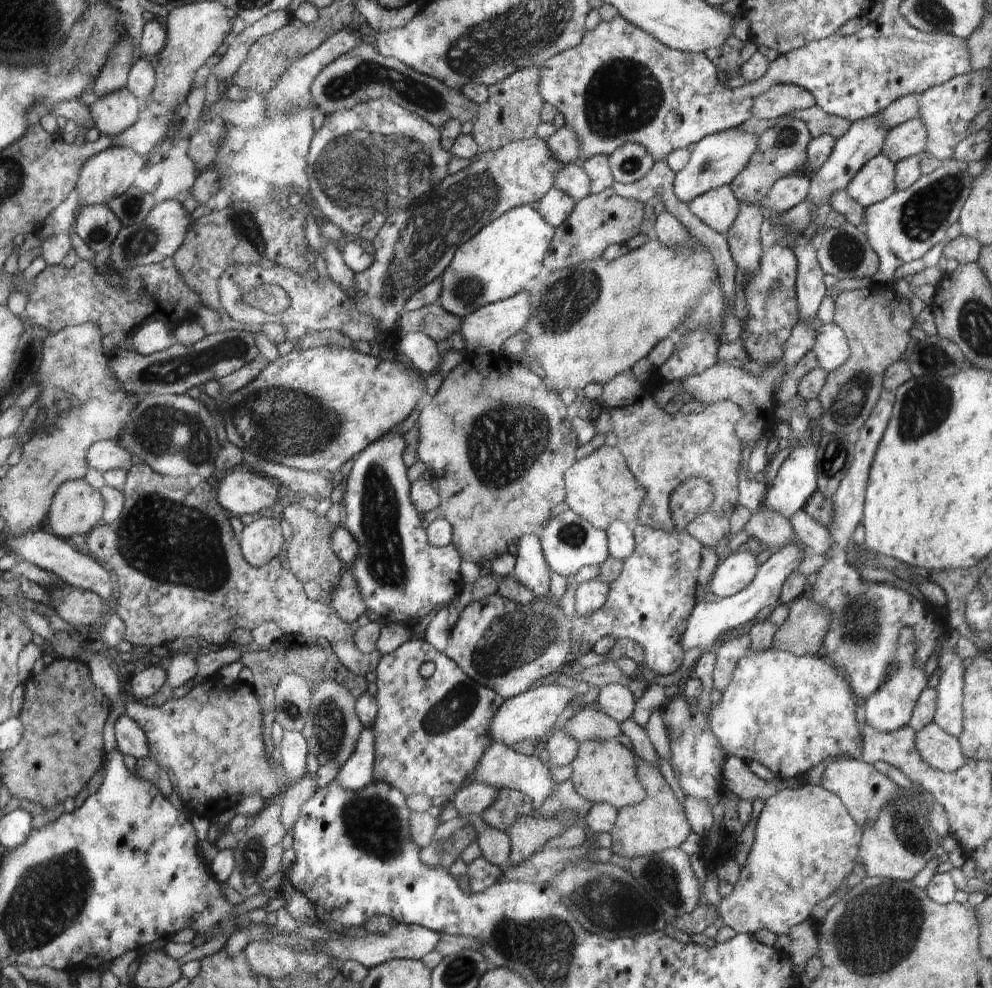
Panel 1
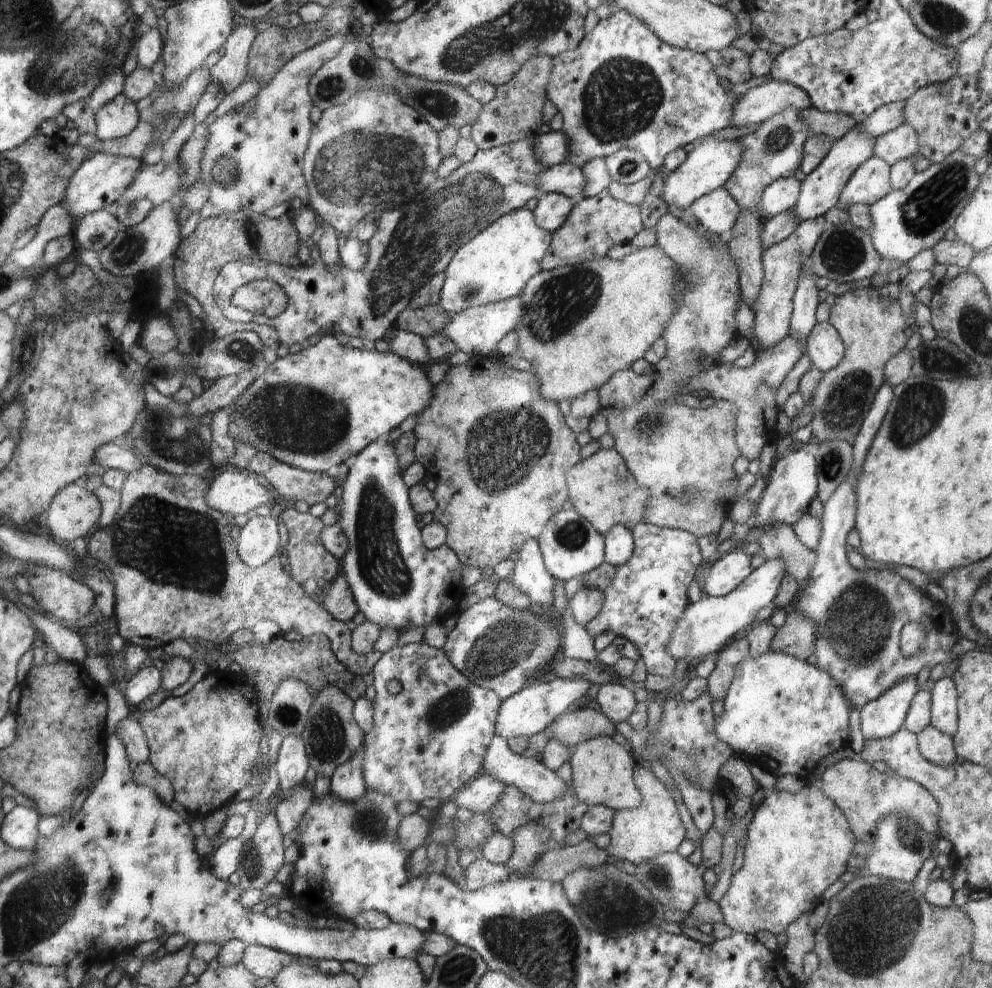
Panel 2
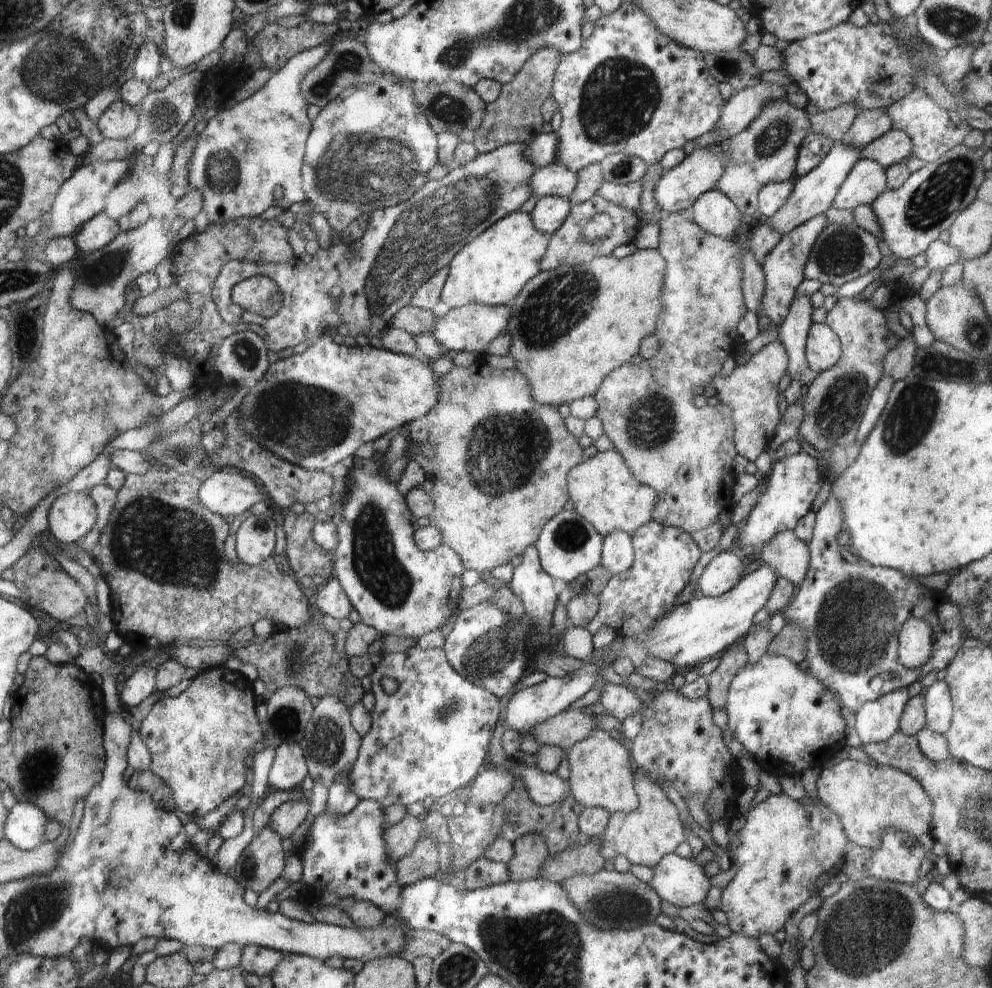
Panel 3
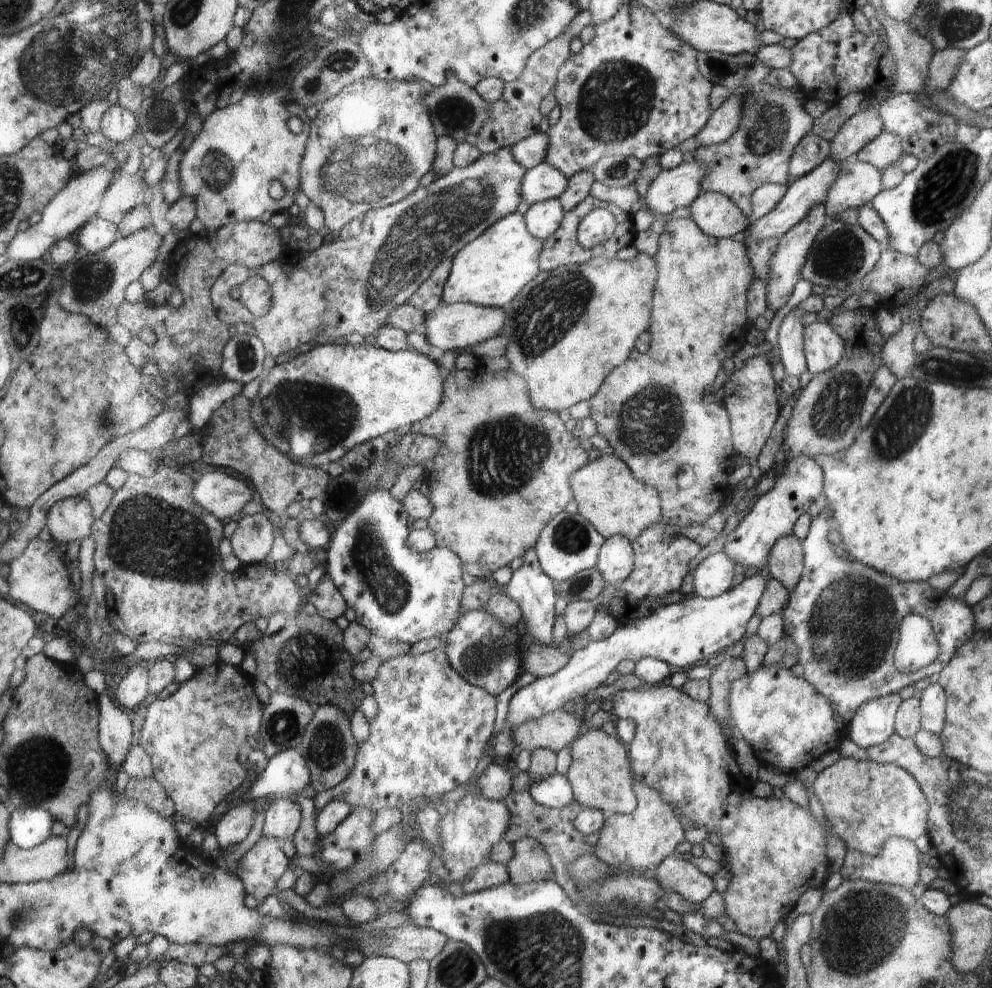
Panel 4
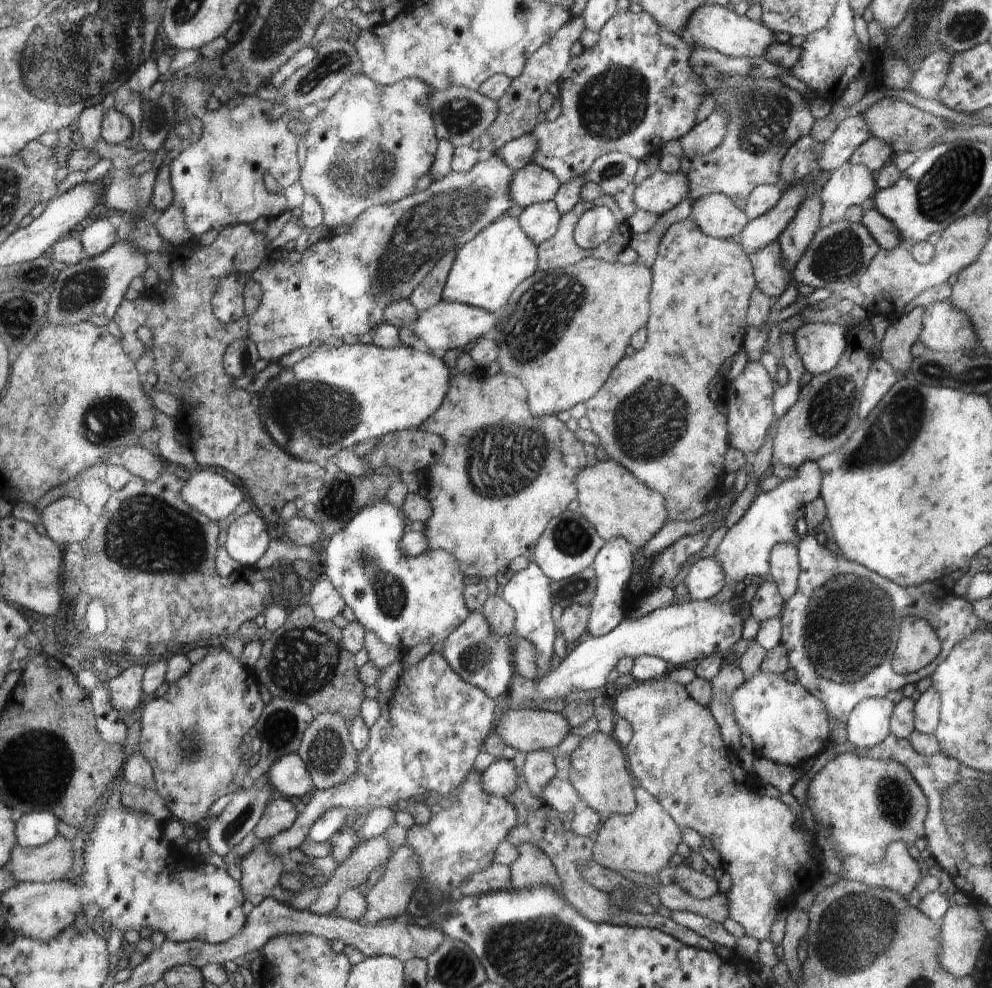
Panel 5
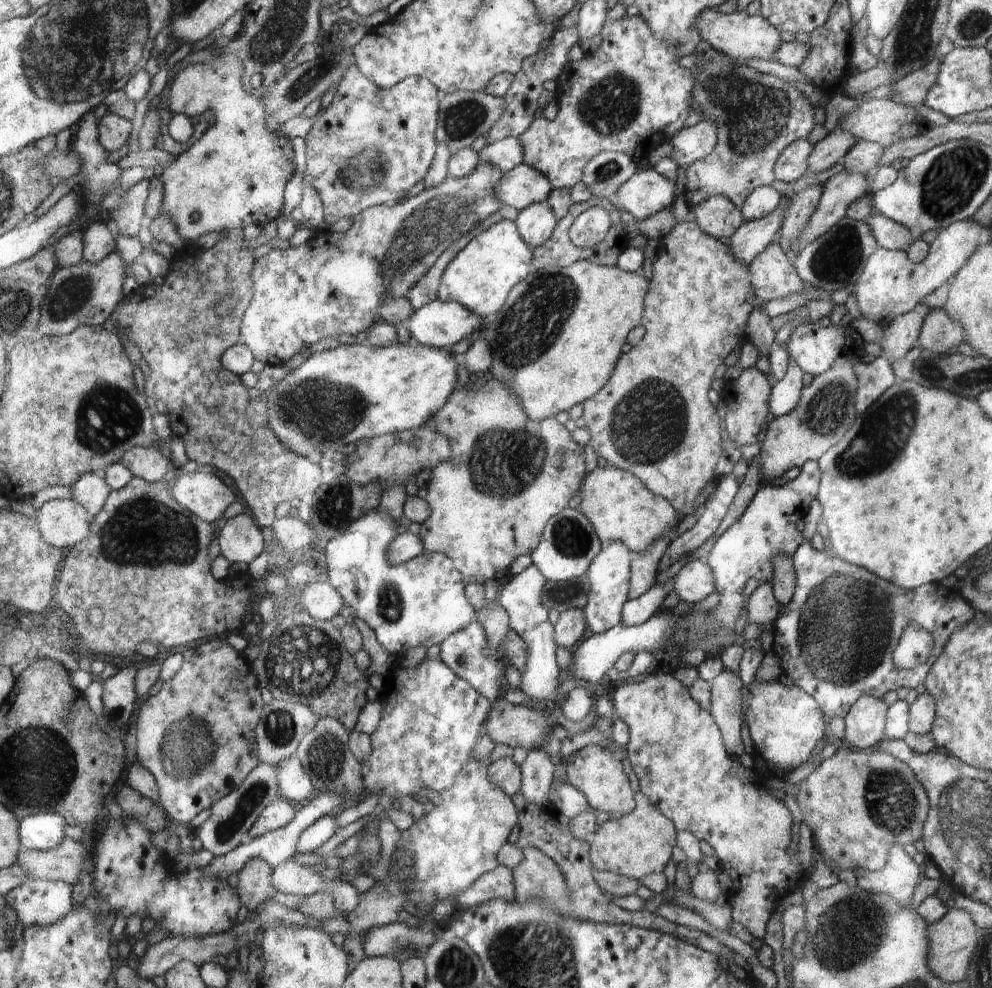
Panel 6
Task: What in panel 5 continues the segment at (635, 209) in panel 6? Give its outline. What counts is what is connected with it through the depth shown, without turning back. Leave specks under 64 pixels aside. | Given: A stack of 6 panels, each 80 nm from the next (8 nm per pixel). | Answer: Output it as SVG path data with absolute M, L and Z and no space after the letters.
M684 164L682 170L672 174L666 174L658 170L653 175L650 175L644 182L641 182L637 187L635 186L632 192L637 208L656 213L657 215L663 215L668 210L672 210L674 206L678 206L684 198L688 198L688 192L691 192L687 172L688 168Z

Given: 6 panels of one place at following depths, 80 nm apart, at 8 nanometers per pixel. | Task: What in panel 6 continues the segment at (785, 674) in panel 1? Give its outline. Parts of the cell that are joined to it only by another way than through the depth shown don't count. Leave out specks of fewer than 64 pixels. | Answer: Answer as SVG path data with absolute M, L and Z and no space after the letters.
M784 678L752 681L742 692L742 718L748 724L754 748L768 766L790 772L810 758L819 738L829 735L828 722L818 703Z

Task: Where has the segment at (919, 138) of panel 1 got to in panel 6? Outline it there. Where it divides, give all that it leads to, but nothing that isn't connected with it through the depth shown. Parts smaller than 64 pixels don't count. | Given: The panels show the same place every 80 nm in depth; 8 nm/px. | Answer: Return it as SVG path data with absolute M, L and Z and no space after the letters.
M858 141L845 154L841 164L849 173L862 173L870 176L878 167L878 161L885 148L872 141Z

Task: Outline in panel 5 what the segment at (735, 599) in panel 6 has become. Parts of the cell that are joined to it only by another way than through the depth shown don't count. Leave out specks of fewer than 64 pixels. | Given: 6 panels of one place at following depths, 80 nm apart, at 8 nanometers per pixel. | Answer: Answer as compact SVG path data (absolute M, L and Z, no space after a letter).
M806 461L793 478L782 479L773 490L756 494L744 516L728 528L714 555L723 564L727 584L748 581L754 574L769 576L769 556L774 545L786 541L797 546L802 537L796 532L796 523L804 516L806 505L821 496L822 479L817 461Z

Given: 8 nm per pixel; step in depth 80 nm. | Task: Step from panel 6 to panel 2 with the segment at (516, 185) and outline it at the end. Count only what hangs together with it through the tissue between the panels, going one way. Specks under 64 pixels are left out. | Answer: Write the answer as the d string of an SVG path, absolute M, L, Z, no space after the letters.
M566 161L548 167L539 183L544 193L560 193L576 201L585 187L585 176L582 168Z

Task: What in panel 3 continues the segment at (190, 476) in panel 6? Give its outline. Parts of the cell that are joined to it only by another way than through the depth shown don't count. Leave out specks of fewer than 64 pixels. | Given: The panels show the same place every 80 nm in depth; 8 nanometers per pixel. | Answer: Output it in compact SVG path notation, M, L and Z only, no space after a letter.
M219 469L204 481L199 499L213 513L234 518L248 514L250 508L266 500L266 496L258 481L250 475L238 470L225 472Z

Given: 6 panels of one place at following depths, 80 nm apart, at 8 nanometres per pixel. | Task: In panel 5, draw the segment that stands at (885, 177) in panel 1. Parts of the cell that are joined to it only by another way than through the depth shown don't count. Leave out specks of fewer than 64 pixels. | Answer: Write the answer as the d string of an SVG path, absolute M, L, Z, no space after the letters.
M845 162L819 188L822 203L820 228L834 221L842 221L850 205L870 204L877 192L876 173L865 164Z

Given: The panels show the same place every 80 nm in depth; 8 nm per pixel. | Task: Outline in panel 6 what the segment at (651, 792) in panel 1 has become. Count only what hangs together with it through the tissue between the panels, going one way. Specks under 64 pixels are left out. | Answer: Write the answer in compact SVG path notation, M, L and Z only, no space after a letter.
M642 792L636 793L636 808L628 815L617 815L606 820L595 830L589 855L592 868L613 872L640 881L651 872L662 873L670 862L676 844L674 823L656 808L655 804Z

